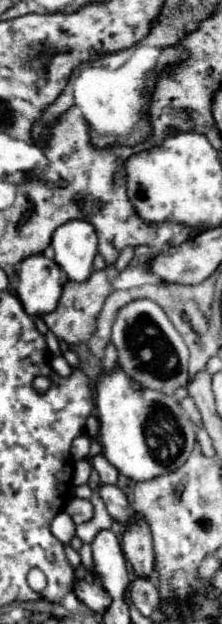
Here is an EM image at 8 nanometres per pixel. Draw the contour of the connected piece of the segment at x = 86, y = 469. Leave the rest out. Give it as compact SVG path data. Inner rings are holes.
M82 459L74 465L74 485L82 485L82 483L88 483L90 479L90 473L92 473L92 467L88 463L88 459Z

